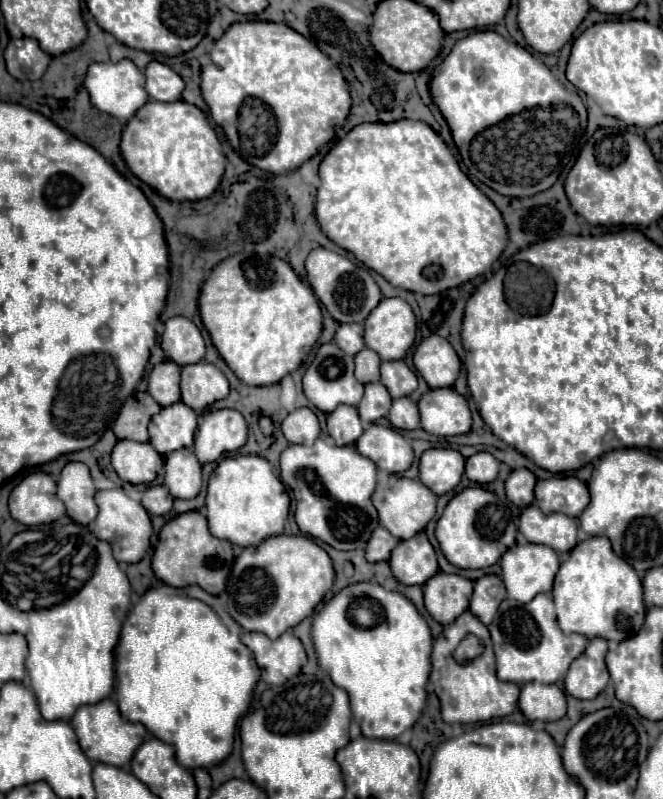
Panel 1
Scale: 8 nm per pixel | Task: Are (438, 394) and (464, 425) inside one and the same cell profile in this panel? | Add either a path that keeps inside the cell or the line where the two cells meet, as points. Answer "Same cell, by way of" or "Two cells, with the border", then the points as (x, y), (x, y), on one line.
Same cell, by way of (463, 414)

